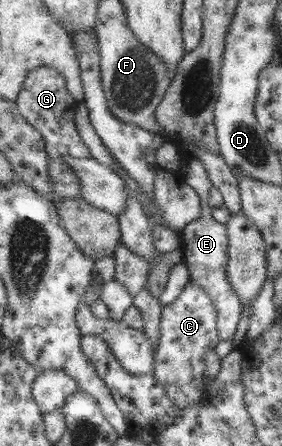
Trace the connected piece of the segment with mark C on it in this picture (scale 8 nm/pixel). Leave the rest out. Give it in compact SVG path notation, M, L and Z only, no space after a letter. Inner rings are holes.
M188 283L175 302L162 307L159 331L153 375L164 385L167 397L174 401L176 409L179 409L180 412L184 407L189 407L201 399L201 395L207 389L207 384L211 383L221 370L222 359L217 356L215 351L220 343L219 334L217 334L217 310L202 287Z

